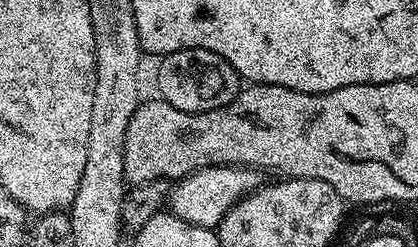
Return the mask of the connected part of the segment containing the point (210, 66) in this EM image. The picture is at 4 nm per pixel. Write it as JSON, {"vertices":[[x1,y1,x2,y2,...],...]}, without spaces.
{"vertices":[[181,50,165,55,158,66,158,90,163,102,184,112,204,112,220,108,237,96,240,89,238,73,216,52]]}

